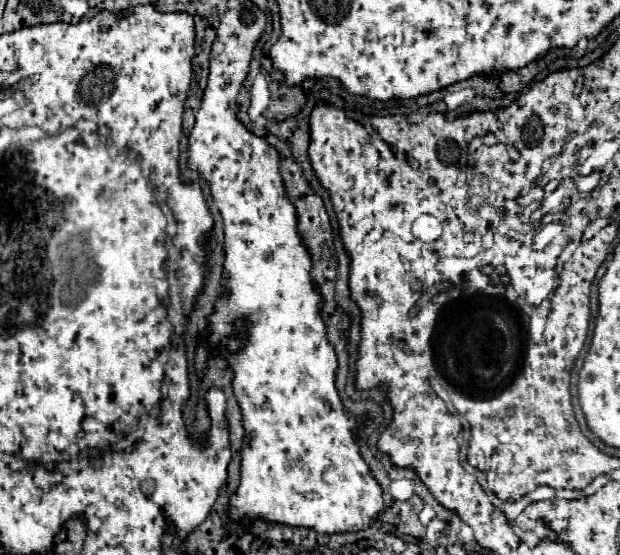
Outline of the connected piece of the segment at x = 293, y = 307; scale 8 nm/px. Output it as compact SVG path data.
M246 1L246 3L240 3L236 9L228 9L224 13L224 17L220 19L220 25L218 25L218 31L216 31L216 41L212 45L212 53L210 53L210 75L208 75L208 85L206 85L206 91L204 91L204 99L202 99L202 105L196 113L196 123L194 123L194 129L190 133L190 165L198 167L198 171L206 177L206 181L210 183L210 189L212 189L212 195L216 199L216 205L220 207L220 213L222 213L222 219L224 219L224 233L226 233L226 241L224 241L224 253L226 253L226 259L224 259L224 273L226 273L226 279L222 281L228 289L228 297L220 297L216 307L214 307L214 313L210 315L210 325L208 325L208 341L218 345L220 339L228 337L236 327L234 327L234 321L236 319L248 319L248 327L246 327L246 333L248 333L248 339L246 339L246 347L240 351L240 353L234 353L230 355L230 369L234 371L234 395L238 399L238 405L242 409L242 415L244 415L244 449L242 449L242 467L240 467L240 485L238 485L238 491L230 497L230 517L232 521L238 521L242 517L248 517L248 519L266 519L266 521L272 521L272 523L286 523L286 525L292 525L292 527L310 527L310 529L316 529L318 533L348 533L348 531L358 531L358 529L366 529L372 519L384 509L384 499L382 499L382 489L380 485L374 481L374 477L370 475L370 469L366 465L366 461L360 457L360 451L358 451L358 445L352 437L352 427L354 427L354 421L344 413L342 409L342 403L340 403L340 397L336 393L336 387L334 387L334 371L336 371L336 353L332 349L332 345L328 343L326 339L326 327L324 327L324 321L320 319L318 311L322 307L322 297L318 295L316 287L312 285L310 281L310 255L306 253L306 249L302 247L302 241L298 237L298 231L296 231L296 211L292 207L292 203L286 199L284 195L284 183L282 183L282 177L280 177L280 161L278 161L278 153L274 147L270 147L264 139L252 135L246 131L246 127L238 121L236 117L236 97L242 89L242 83L246 79L246 73L248 73L248 65L250 65L250 59L252 59L252 49L256 45L256 41L260 39L262 31L264 31L264 25L266 25L266 15L260 7L256 7L254 3Z

